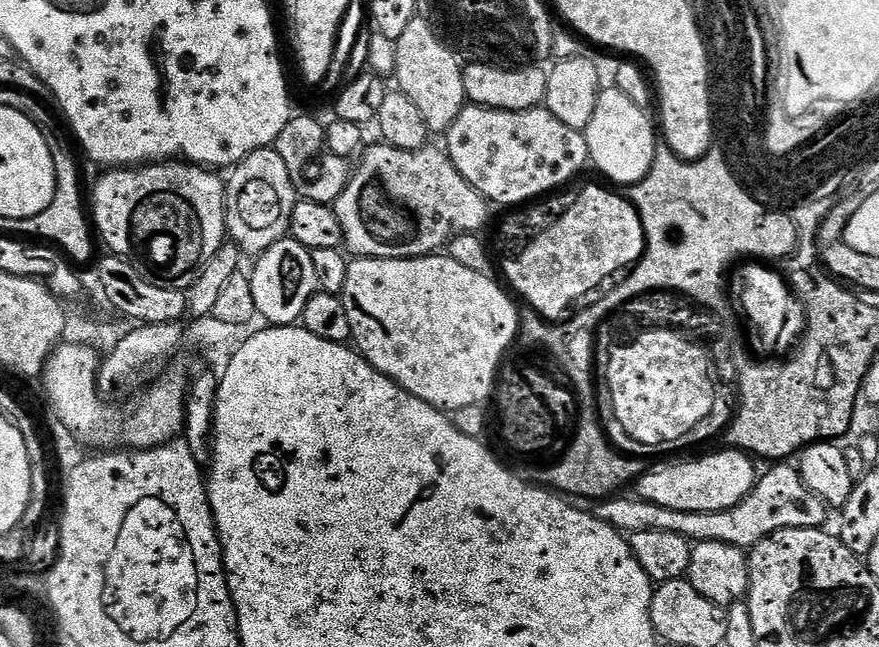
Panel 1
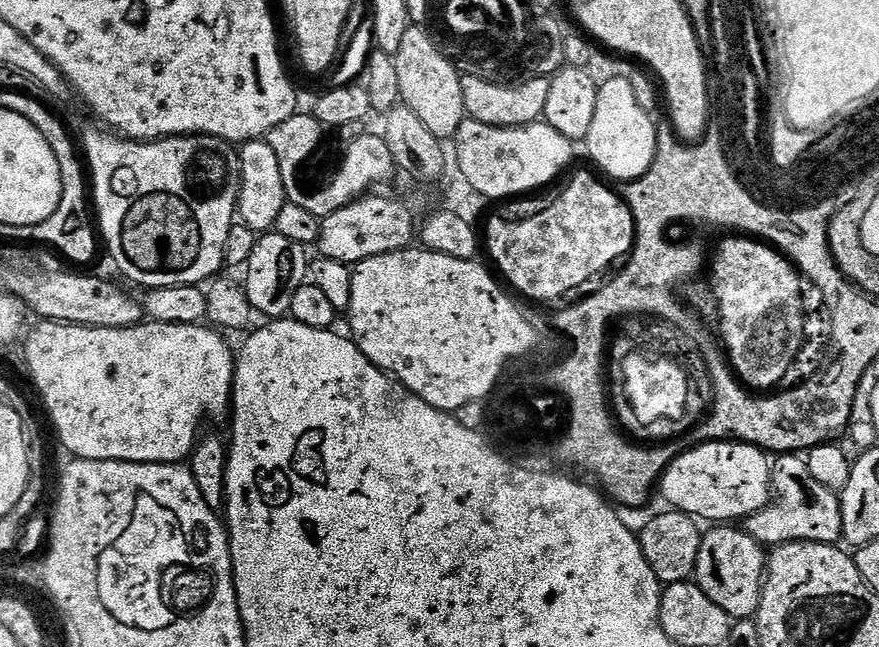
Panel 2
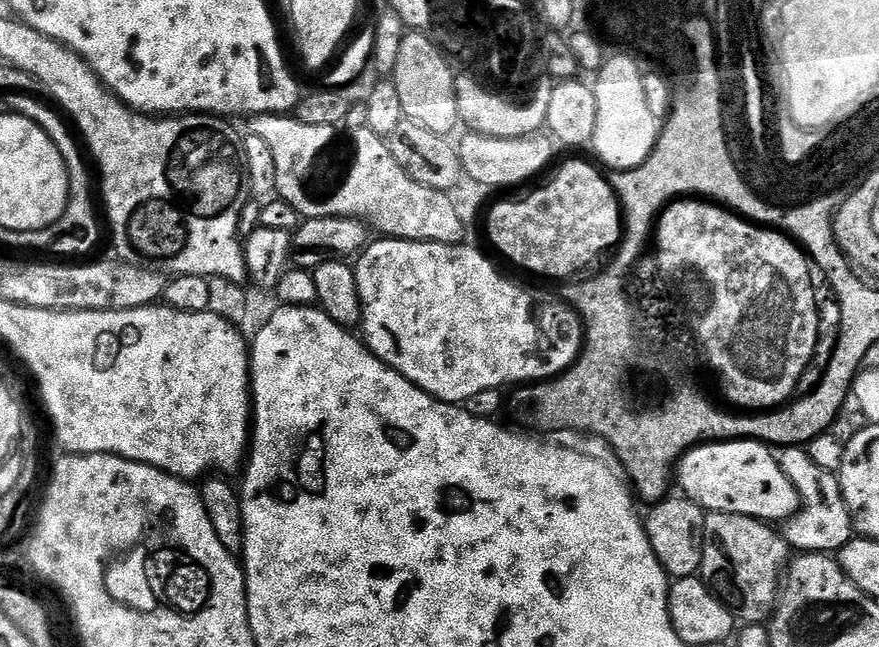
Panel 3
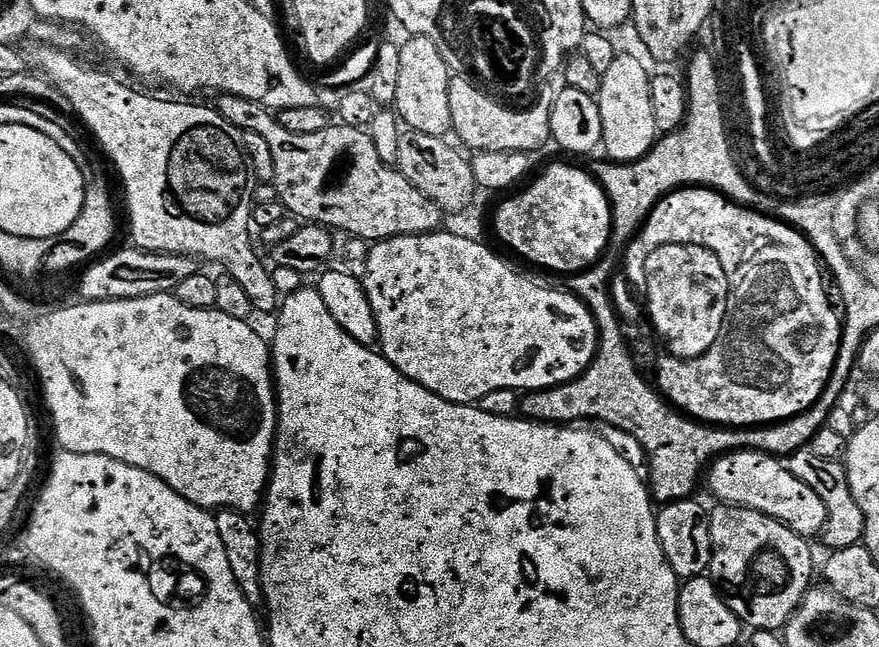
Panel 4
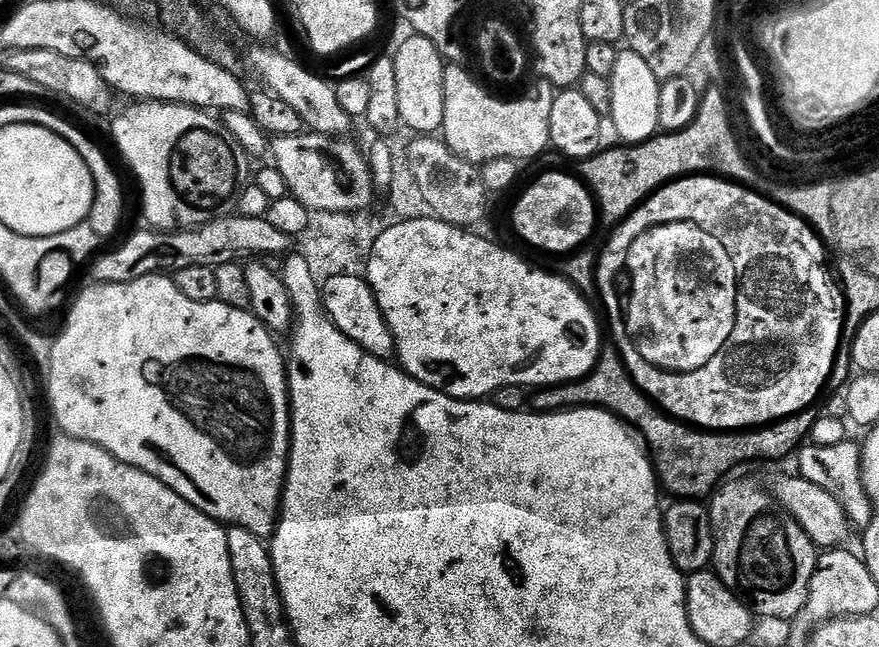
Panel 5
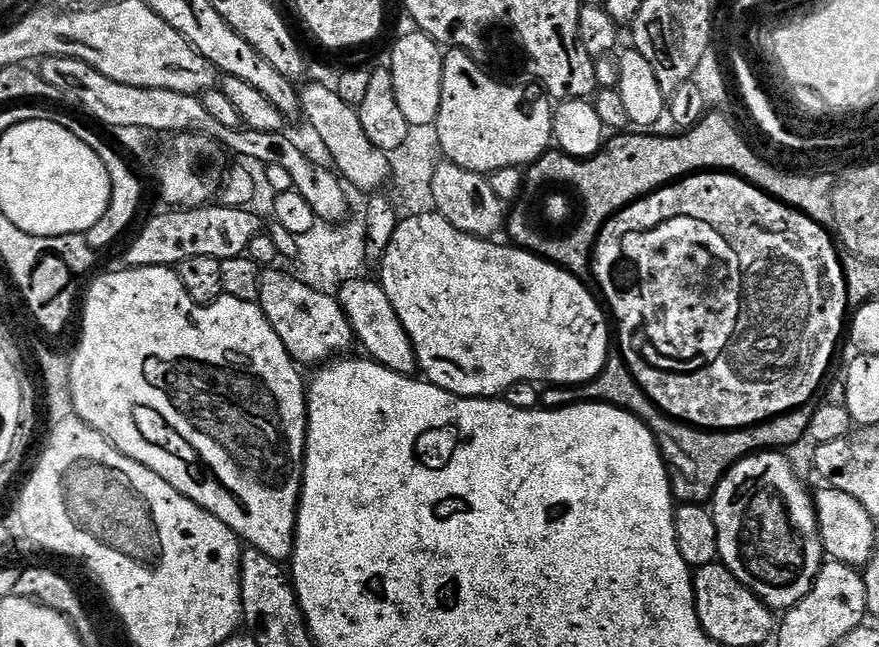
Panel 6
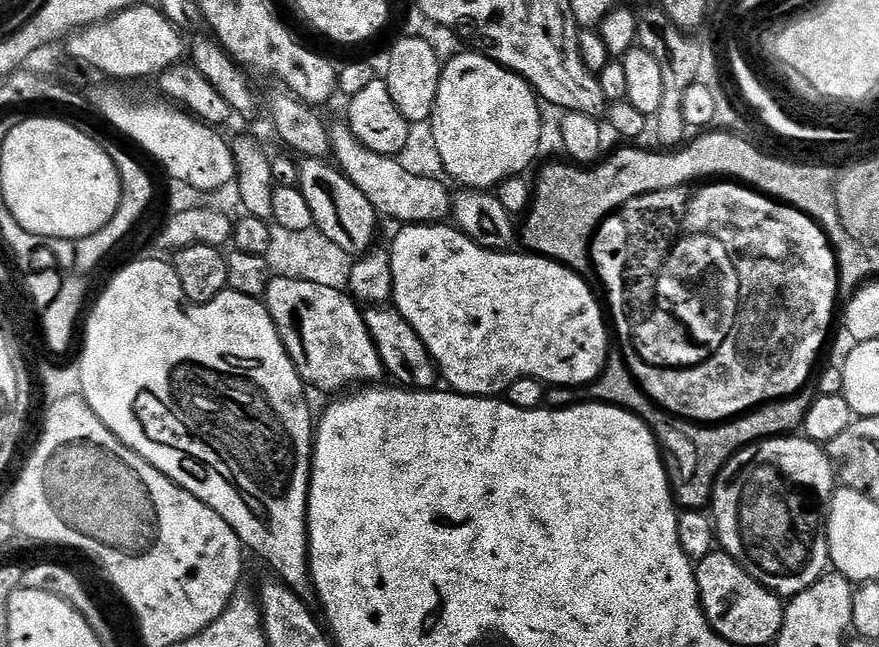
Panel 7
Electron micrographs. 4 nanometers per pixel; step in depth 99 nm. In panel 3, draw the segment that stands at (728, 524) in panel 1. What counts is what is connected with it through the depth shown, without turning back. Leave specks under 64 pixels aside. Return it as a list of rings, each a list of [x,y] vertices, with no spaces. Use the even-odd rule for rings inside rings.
[[[800,446],[785,447],[778,459],[784,467],[786,478],[794,482],[800,495],[800,511],[790,517],[782,528],[784,541],[788,543],[789,549],[800,554],[839,553],[841,548],[845,548],[854,539],[852,515],[840,489],[839,475],[830,470],[822,470],[822,466],[818,466],[818,462],[814,462],[814,458],[810,458],[807,450]]]

